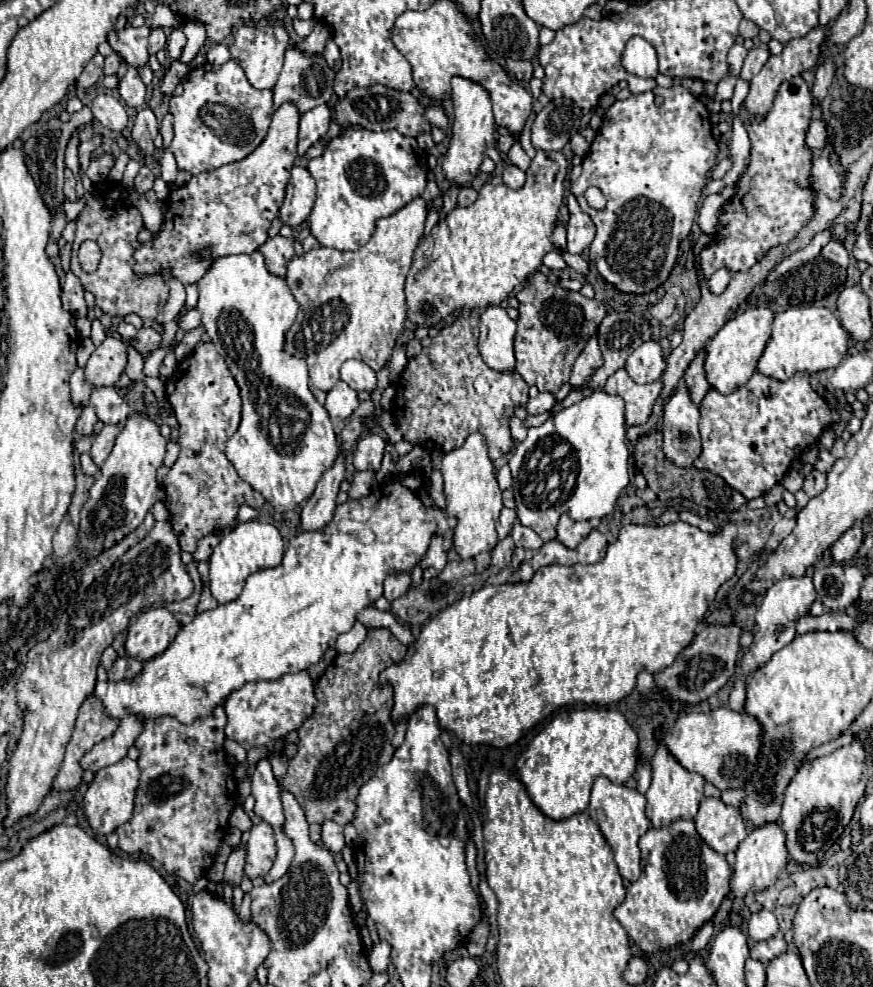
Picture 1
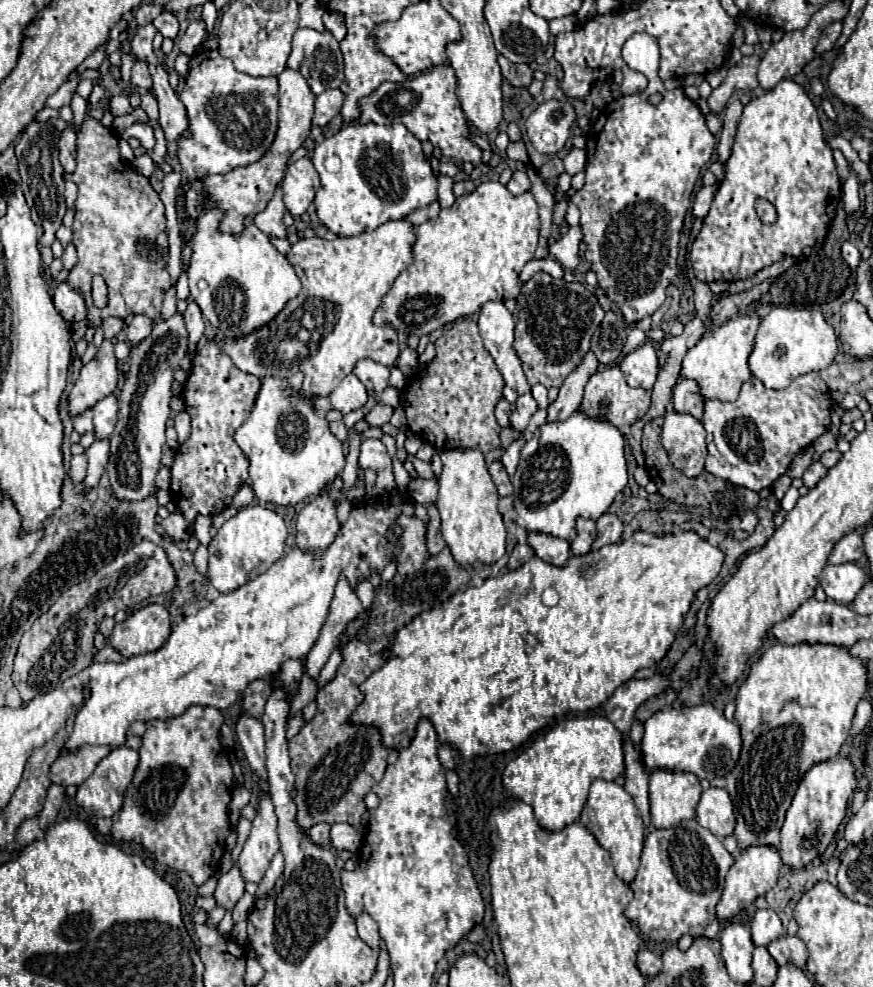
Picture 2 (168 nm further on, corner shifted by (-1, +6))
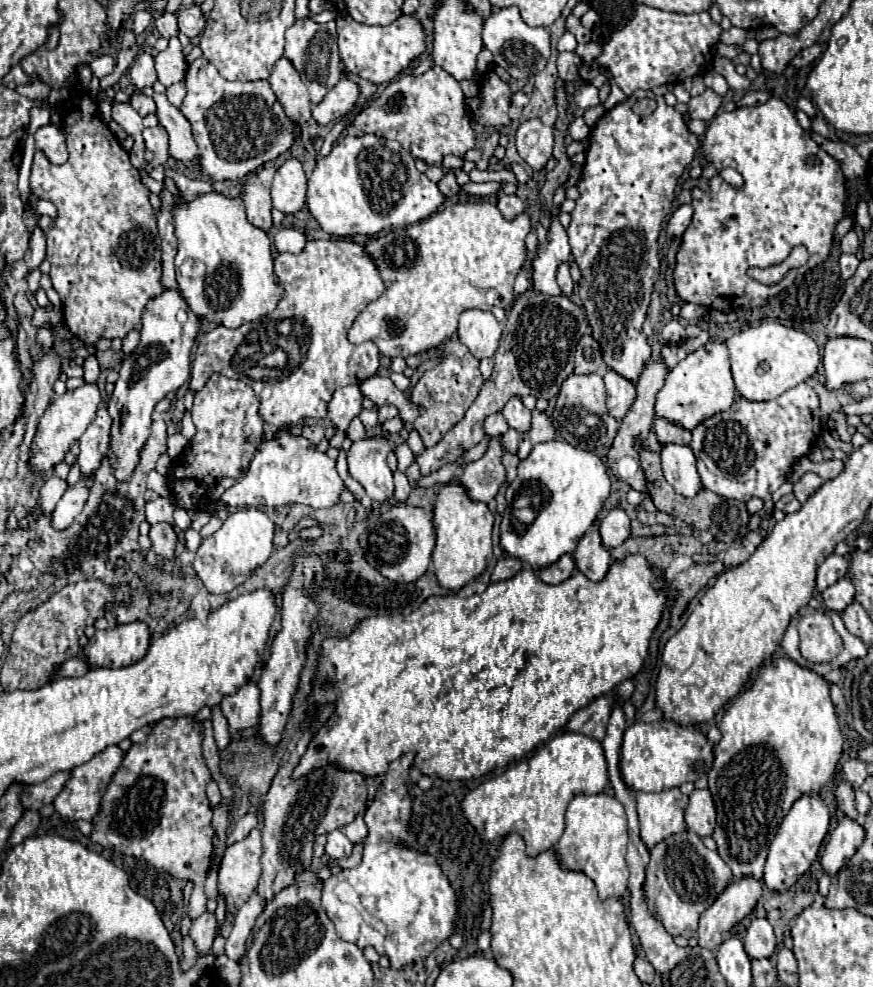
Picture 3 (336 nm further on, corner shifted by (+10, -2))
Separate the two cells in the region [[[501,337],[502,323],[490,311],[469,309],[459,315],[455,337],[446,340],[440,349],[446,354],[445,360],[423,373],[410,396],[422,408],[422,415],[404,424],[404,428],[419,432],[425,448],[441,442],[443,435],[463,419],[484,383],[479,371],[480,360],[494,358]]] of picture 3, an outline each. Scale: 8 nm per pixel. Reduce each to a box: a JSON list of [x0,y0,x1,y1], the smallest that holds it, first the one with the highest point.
[[455,309,502,360],[404,338,484,448]]

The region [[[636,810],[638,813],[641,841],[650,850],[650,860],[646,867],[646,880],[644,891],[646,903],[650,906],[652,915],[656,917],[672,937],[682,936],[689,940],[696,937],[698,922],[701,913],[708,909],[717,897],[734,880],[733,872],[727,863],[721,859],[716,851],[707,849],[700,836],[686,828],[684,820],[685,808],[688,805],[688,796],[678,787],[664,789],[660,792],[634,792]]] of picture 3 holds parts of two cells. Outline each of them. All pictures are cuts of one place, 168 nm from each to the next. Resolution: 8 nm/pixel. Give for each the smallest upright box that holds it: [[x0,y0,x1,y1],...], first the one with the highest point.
[[634,787,688,850],[644,829,733,940]]

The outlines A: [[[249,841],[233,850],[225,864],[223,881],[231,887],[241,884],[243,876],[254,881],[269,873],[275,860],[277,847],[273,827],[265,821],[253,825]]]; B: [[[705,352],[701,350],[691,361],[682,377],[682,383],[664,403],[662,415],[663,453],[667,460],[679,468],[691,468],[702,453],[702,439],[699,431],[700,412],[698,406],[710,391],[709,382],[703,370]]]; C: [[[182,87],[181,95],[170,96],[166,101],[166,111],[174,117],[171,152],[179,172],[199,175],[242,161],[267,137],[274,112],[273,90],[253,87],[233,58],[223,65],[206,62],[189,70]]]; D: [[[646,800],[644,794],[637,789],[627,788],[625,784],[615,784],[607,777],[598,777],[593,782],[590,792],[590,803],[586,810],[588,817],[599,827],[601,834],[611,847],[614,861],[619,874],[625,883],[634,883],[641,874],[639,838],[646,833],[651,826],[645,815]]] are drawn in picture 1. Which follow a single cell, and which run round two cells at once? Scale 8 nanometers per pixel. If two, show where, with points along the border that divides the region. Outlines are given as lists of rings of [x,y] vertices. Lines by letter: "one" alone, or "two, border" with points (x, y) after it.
A: two, border (244, 846), (244, 860), (244, 874)
B: two, border (682, 382), (690, 399), (697, 406)
C: one
D: one

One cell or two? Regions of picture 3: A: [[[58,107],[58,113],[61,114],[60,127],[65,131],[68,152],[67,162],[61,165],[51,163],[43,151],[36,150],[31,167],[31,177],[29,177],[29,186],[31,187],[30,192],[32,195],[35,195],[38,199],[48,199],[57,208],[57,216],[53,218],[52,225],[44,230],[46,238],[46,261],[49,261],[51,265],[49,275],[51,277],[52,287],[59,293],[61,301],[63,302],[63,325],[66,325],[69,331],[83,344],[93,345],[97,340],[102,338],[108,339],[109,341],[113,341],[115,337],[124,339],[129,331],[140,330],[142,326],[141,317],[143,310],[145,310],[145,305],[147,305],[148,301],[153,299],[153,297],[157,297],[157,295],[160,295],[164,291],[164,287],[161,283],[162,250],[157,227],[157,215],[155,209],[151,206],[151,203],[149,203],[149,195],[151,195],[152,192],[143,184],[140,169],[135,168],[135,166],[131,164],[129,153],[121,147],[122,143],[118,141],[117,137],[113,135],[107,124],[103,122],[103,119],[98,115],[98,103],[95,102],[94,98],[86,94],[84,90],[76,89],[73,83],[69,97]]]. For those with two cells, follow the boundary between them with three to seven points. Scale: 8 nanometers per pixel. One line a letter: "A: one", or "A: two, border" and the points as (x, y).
A: one

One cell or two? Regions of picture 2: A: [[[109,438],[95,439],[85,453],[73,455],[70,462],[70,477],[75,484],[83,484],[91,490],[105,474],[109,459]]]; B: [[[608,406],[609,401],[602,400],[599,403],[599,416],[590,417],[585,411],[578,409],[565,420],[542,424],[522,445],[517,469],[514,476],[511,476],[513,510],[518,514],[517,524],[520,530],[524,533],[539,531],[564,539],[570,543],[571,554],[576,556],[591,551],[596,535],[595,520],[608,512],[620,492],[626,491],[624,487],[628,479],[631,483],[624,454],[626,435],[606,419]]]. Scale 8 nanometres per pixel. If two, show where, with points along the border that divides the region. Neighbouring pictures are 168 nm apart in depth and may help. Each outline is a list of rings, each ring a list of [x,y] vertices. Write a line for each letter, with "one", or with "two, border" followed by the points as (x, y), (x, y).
A: two, border (85, 453), (87, 465), (83, 483)
B: two, border (594, 520), (580, 515), (574, 521), (575, 536), (569, 542)

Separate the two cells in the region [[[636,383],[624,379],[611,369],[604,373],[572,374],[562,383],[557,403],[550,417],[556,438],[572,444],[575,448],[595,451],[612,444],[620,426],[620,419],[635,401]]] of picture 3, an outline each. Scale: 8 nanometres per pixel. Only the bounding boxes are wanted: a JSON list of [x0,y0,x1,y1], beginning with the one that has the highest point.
[[603,369,636,420],[550,373,620,452]]

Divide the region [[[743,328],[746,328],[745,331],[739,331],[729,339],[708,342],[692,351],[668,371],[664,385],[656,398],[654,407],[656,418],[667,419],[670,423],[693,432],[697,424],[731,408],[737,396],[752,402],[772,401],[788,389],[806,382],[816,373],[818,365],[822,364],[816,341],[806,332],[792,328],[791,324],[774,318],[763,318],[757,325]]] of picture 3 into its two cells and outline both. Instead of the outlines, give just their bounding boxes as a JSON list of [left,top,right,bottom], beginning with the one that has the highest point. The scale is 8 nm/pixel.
[[723,318,822,402],[654,340,736,432]]

